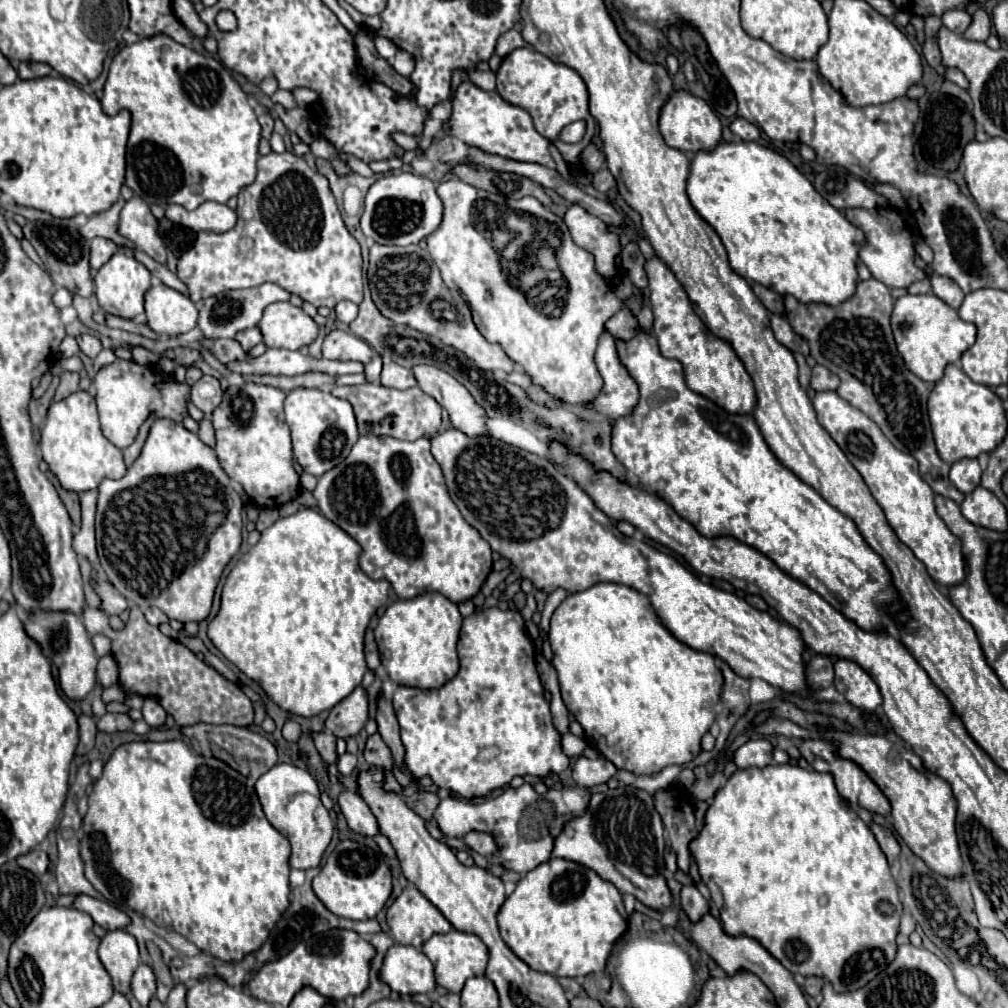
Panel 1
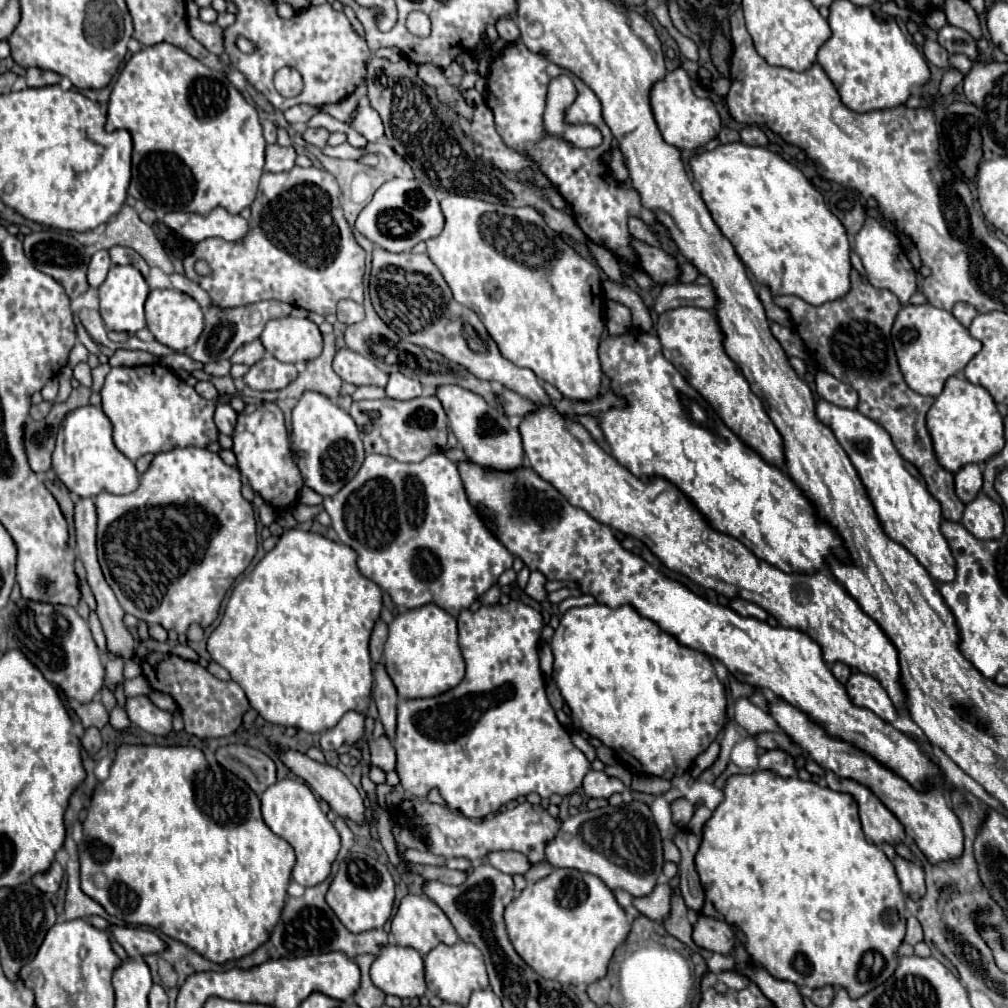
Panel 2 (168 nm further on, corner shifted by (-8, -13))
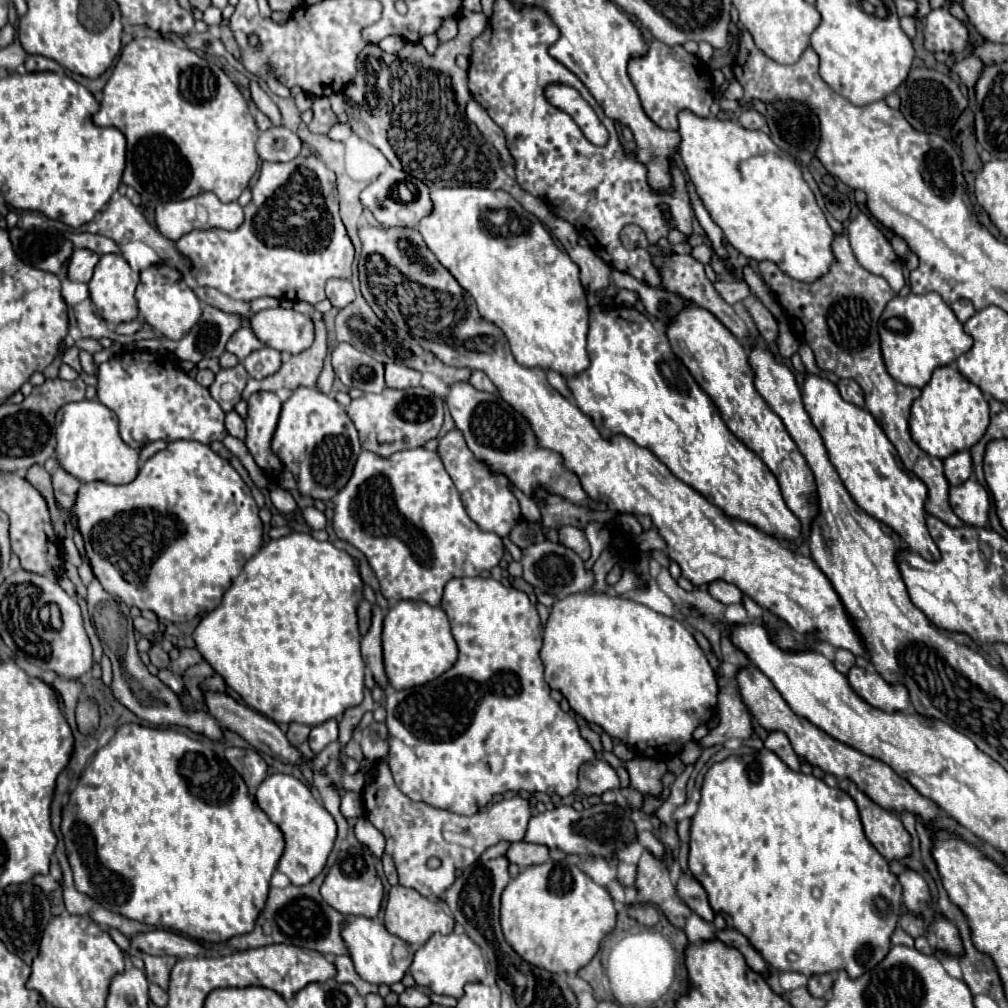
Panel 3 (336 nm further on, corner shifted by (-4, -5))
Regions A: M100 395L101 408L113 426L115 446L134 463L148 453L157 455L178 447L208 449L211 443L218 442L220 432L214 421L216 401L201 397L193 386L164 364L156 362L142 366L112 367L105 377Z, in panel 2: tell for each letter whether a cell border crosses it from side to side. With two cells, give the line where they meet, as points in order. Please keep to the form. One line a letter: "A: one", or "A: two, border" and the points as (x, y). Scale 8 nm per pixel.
A: one

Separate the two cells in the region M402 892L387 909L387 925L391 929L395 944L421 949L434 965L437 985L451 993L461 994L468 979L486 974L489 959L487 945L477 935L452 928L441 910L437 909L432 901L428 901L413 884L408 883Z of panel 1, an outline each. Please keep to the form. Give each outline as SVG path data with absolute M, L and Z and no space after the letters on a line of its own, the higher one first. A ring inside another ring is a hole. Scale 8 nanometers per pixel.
M408 883L387 909L387 925L395 944L421 949L432 935L449 933L452 926L441 910L428 901L413 884Z
M452 928L449 933L432 935L422 945L421 950L434 965L437 985L451 993L461 994L468 979L486 974L489 950L487 950L487 945L472 933Z

